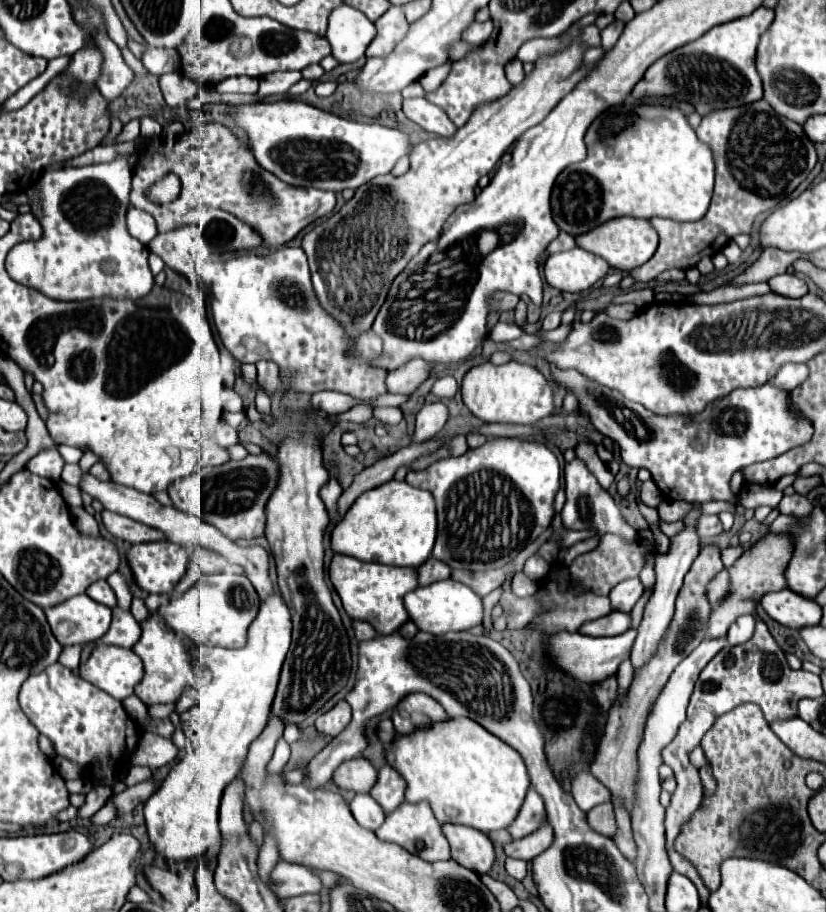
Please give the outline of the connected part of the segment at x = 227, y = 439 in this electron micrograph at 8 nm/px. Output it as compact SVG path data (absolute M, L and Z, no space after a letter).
M221 423L219 429L217 429L217 433L215 433L215 441L219 445L223 445L223 447L231 447L231 445L237 445L239 443L239 435L237 435L235 429L231 429L229 425Z

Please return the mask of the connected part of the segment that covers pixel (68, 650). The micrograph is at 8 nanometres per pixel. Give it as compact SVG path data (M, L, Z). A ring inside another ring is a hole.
M83 645L65 647L63 653L61 653L61 657L59 657L59 663L65 665L65 667L69 667L71 671L77 671L77 667L79 667L79 657L81 657L81 651L83 651L83 649L85 649Z

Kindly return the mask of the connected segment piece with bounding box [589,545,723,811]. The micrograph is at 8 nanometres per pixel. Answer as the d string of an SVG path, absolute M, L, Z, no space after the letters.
M713 545L703 547L701 553L697 555L697 559L693 561L693 567L685 575L685 583L683 583L679 597L677 597L675 615L673 615L671 627L667 629L667 635L663 637L663 647L659 649L659 655L655 655L655 659L651 659L651 663L647 663L647 667L643 667L643 671L639 671L639 675L631 683L629 693L621 701L615 701L613 707L609 709L607 727L605 727L603 739L597 745L597 751L595 751L595 757L591 761L589 771L605 787L609 787L613 795L619 795L629 811L631 811L631 783L635 781L635 751L639 747L639 739L641 739L647 715L651 711L651 703L657 699L659 689L663 689L663 685L667 683L673 669L701 643L703 621L707 621L707 615L711 611L711 605L705 599L703 587L721 569L723 569L723 561L721 561L719 549Z

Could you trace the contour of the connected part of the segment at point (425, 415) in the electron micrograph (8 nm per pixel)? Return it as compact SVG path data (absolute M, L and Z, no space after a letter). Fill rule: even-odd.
M443 403L423 405L423 409L417 413L417 425L411 441L423 443L427 439L433 439L443 429L445 421L447 421L447 407Z

